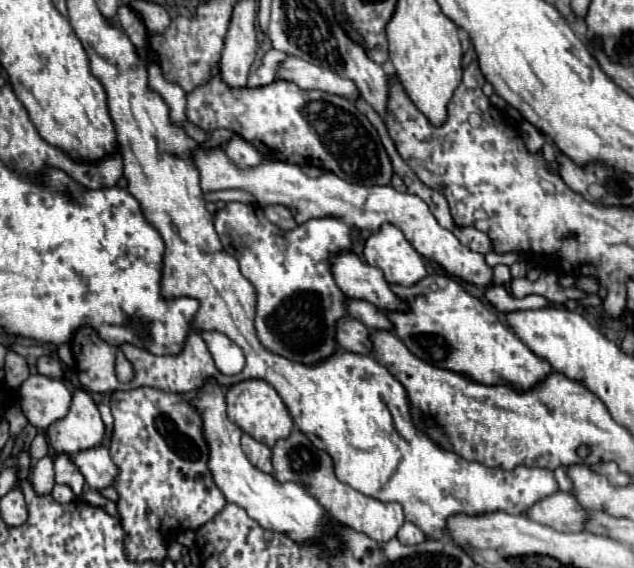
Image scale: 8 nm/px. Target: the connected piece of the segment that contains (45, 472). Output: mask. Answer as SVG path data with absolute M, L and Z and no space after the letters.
M44 456L34 464L32 484L34 484L36 492L40 492L40 494L48 494L54 488L56 480L54 480L54 458L52 456Z

